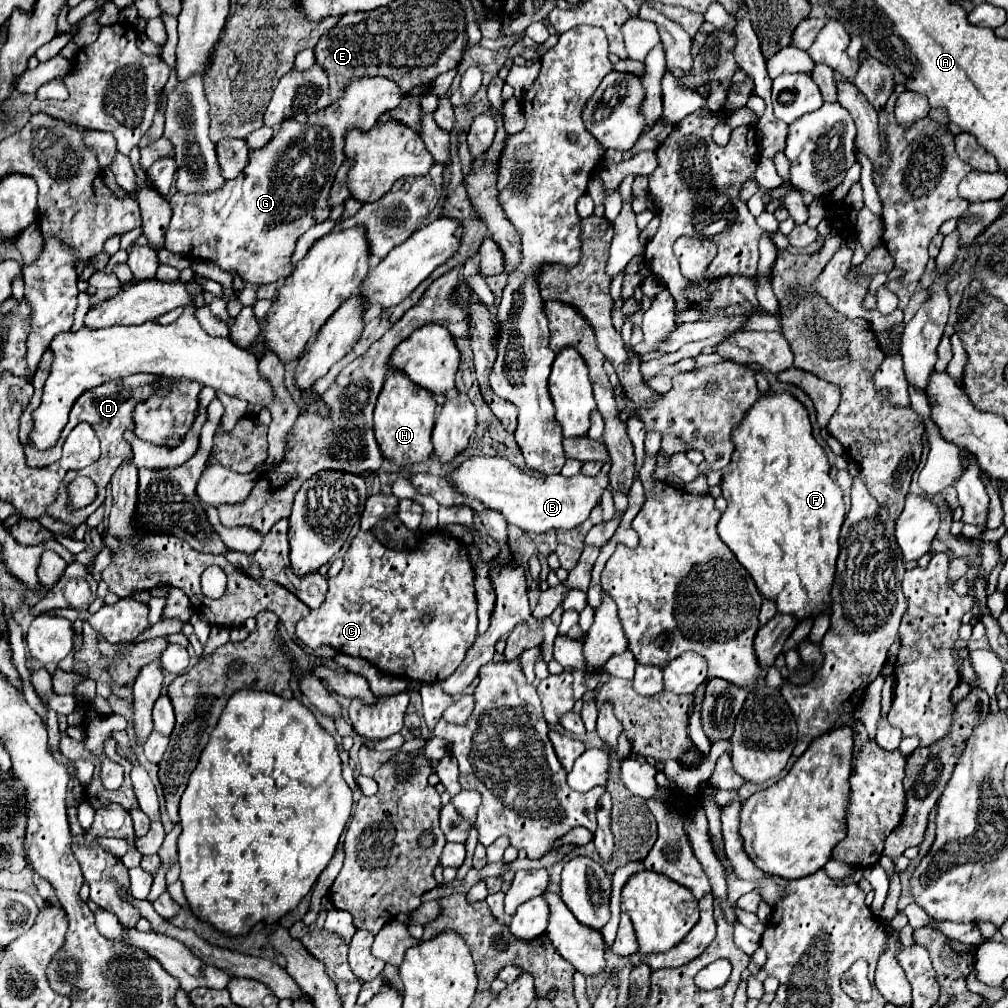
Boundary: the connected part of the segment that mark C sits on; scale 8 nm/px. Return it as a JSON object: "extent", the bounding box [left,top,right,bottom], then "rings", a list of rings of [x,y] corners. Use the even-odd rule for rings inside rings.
{"extent":[296,530,478,684],"rings":[[[432,530],[432,532],[426,532],[428,540],[424,540],[426,544],[418,546],[414,552],[410,550],[404,550],[404,552],[396,552],[396,550],[386,550],[386,546],[382,546],[376,536],[372,532],[358,532],[356,538],[352,540],[352,546],[350,550],[346,552],[344,556],[344,568],[338,572],[338,576],[334,578],[328,578],[328,594],[326,594],[326,600],[320,608],[312,610],[306,618],[302,618],[296,626],[296,636],[308,646],[308,648],[318,648],[322,644],[328,644],[332,646],[334,650],[342,652],[342,654],[348,654],[348,656],[358,656],[358,658],[364,658],[368,660],[370,664],[374,664],[380,672],[384,674],[390,674],[390,676],[400,676],[400,678],[406,678],[406,680],[414,680],[414,682],[420,682],[420,684],[434,684],[434,682],[442,682],[444,678],[448,678],[458,666],[460,662],[464,660],[466,656],[466,650],[474,644],[476,640],[476,626],[478,626],[478,618],[476,618],[476,596],[474,596],[474,574],[472,574],[472,566],[470,566],[470,560],[468,560],[468,550],[462,542],[456,542],[456,538],[450,538],[446,536],[444,538],[444,532],[438,532],[438,530]],[[424,612],[434,612],[434,620],[430,624],[424,624],[422,622],[422,614]]]}

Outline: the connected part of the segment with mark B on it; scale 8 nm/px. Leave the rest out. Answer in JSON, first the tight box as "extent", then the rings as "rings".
{"extent":[448,456,608,534],"rings":[[[474,456],[468,458],[460,468],[456,468],[448,476],[450,484],[472,498],[478,498],[488,508],[498,510],[504,514],[506,522],[530,532],[540,534],[548,530],[572,530],[582,526],[584,520],[588,520],[594,506],[600,504],[602,492],[608,488],[608,474],[600,472],[596,476],[572,476],[564,478],[560,474],[556,476],[528,476],[520,468],[516,468],[508,458],[494,456]]]}

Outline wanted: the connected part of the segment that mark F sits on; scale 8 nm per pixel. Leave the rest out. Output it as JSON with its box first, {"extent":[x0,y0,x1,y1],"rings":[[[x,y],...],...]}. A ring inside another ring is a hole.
{"extent":[718,394,844,620],"rings":[[[764,394],[758,398],[758,402],[752,406],[752,410],[746,412],[742,424],[734,430],[732,434],[734,440],[734,454],[732,454],[732,462],[728,464],[728,472],[722,478],[722,496],[728,502],[726,512],[722,514],[720,522],[718,522],[718,534],[722,538],[722,542],[726,542],[726,546],[734,552],[734,556],[740,560],[740,564],[748,570],[748,574],[752,576],[756,588],[760,590],[762,598],[766,600],[774,600],[778,612],[782,614],[796,614],[796,620],[806,620],[806,618],[816,618],[822,612],[830,612],[830,588],[834,582],[834,572],[836,572],[836,558],[840,552],[838,546],[838,534],[840,534],[840,526],[844,522],[844,500],[842,500],[842,492],[838,488],[838,484],[828,476],[830,472],[830,464],[828,458],[824,454],[824,450],[820,448],[820,444],[814,440],[812,436],[812,426],[810,426],[810,418],[806,408],[790,394]]]}

